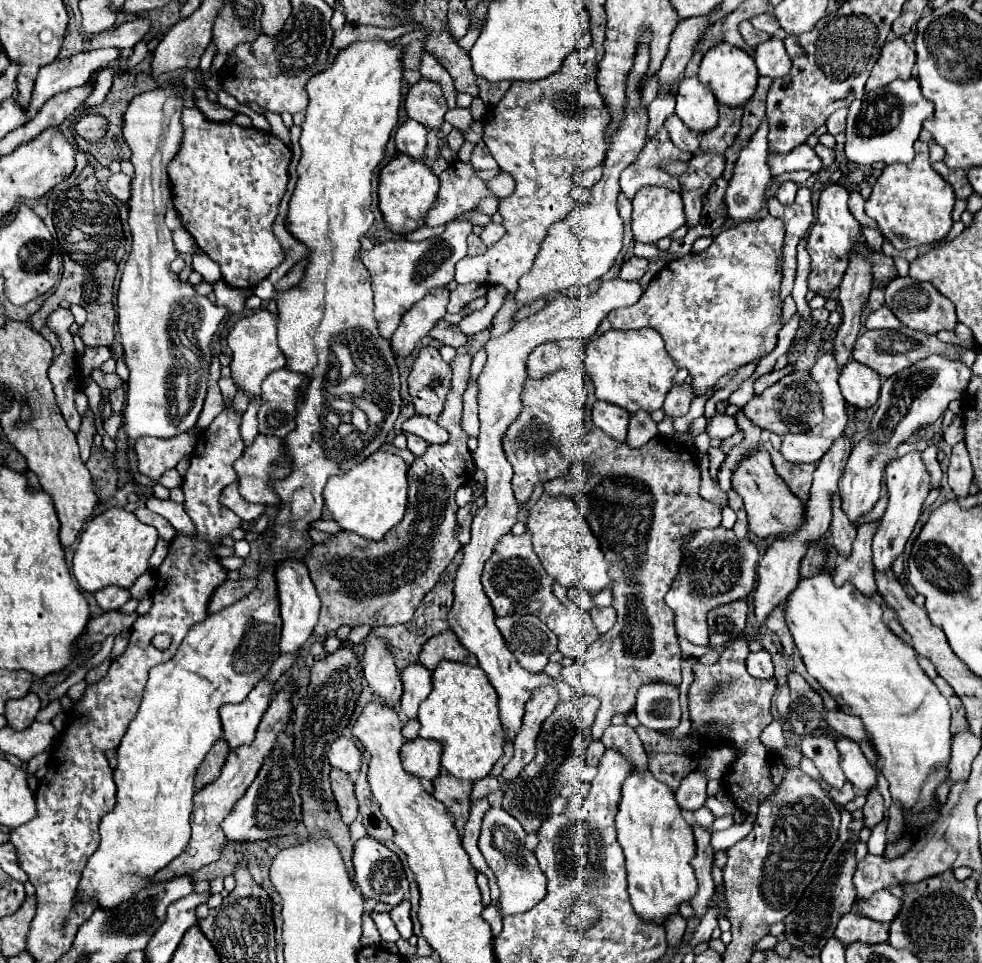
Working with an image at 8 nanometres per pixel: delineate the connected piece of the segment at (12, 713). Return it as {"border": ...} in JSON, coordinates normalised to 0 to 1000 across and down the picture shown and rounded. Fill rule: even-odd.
{"border":[[[29,720],[22,726],[16,728],[8,728],[6,730],[6,747],[8,753],[16,759],[24,759],[26,755],[33,753],[33,749],[37,747],[37,740],[41,738],[41,726],[37,720]]]}

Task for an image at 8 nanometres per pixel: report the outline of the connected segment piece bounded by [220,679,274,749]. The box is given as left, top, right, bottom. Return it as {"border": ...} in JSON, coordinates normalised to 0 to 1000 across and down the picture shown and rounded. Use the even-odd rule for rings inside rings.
{"border":[[[269,705],[265,707],[246,730],[228,732],[224,736],[224,749],[228,767],[232,769],[234,778],[240,778],[244,774],[257,772],[261,763],[261,755],[267,749],[269,740],[275,732],[275,720],[279,715],[279,709]]]}

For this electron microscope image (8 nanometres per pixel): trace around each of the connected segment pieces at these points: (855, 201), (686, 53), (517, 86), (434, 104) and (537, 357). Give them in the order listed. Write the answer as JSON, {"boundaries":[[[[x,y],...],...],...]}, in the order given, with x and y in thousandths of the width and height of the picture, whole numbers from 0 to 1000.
{"boundaries":[[[[870,196],[868,202],[866,202],[864,215],[866,215],[866,221],[874,227],[874,232],[876,232],[878,236],[892,236],[892,234],[888,232],[888,227],[884,227],[884,223],[882,223],[882,219],[880,219],[880,207],[878,207],[878,202],[876,202],[872,196]]],[[[723,13],[715,16],[715,18],[695,20],[690,24],[690,28],[686,30],[684,43],[682,43],[682,53],[680,53],[674,70],[668,76],[670,86],[672,86],[670,101],[680,101],[684,97],[686,84],[690,84],[690,80],[697,76],[697,70],[703,63],[707,49],[713,43],[713,36],[721,28],[721,24],[723,24]]],[[[597,51],[587,53],[578,61],[574,61],[572,72],[566,78],[560,78],[560,82],[552,82],[546,86],[538,84],[521,86],[519,94],[499,115],[497,124],[493,121],[493,148],[499,155],[501,163],[505,165],[507,173],[517,178],[525,188],[525,198],[517,207],[513,207],[507,215],[509,223],[513,225],[513,236],[517,242],[493,263],[499,281],[495,296],[513,296],[519,304],[525,304],[527,290],[542,279],[542,273],[550,261],[550,252],[558,242],[558,236],[574,227],[587,215],[587,209],[580,202],[580,198],[585,196],[582,190],[585,178],[603,175],[615,167],[617,161],[615,136],[619,132],[621,119],[607,90],[607,74],[609,74],[607,61],[601,59]]],[[[440,82],[426,84],[413,99],[413,117],[436,134],[448,134],[456,115],[448,86]]],[[[562,354],[548,358],[538,371],[540,394],[552,394],[554,389],[560,389],[562,385],[568,385],[568,383],[570,383],[570,362]]]]}

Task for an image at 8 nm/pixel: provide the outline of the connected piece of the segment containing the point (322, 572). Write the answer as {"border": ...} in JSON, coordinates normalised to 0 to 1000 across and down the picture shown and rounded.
{"border":[[[464,369],[464,373],[458,377],[462,391],[460,391],[460,404],[454,410],[454,423],[450,431],[446,433],[446,439],[456,445],[458,458],[452,462],[438,462],[436,468],[426,475],[420,485],[415,487],[415,526],[411,539],[395,551],[395,556],[389,562],[375,562],[365,558],[363,553],[346,551],[332,564],[320,564],[316,572],[312,574],[312,589],[316,593],[316,601],[324,614],[324,620],[328,622],[328,634],[324,641],[324,647],[320,651],[320,659],[324,664],[330,664],[338,657],[342,657],[344,651],[354,649],[405,649],[415,647],[420,643],[420,637],[432,622],[432,618],[446,605],[448,597],[454,593],[456,585],[462,580],[464,572],[470,568],[466,562],[466,541],[464,541],[464,520],[462,512],[468,504],[481,497],[485,483],[481,479],[481,470],[477,468],[477,450],[470,445],[470,410],[477,402],[477,383],[479,383],[481,371]]]}

